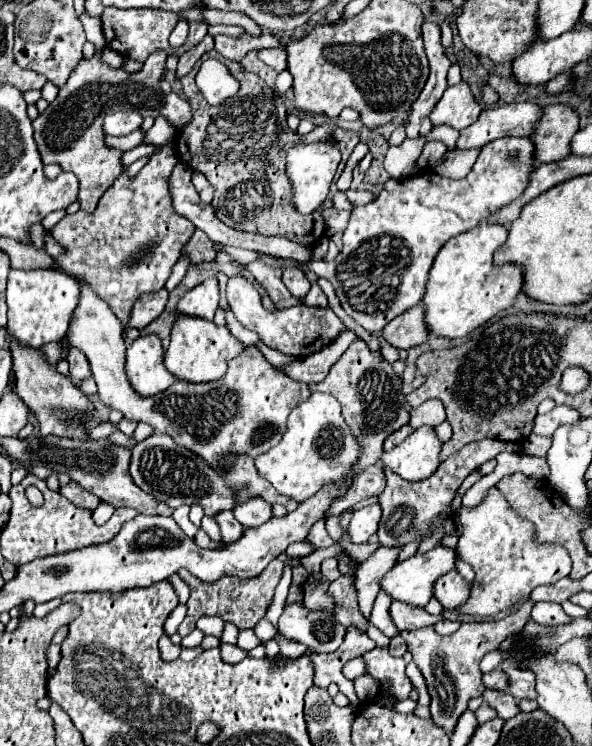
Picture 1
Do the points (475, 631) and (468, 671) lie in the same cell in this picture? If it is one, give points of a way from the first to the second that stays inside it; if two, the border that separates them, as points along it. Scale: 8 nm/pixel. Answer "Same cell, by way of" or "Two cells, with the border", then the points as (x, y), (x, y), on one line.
Same cell, by way of (468, 651)

